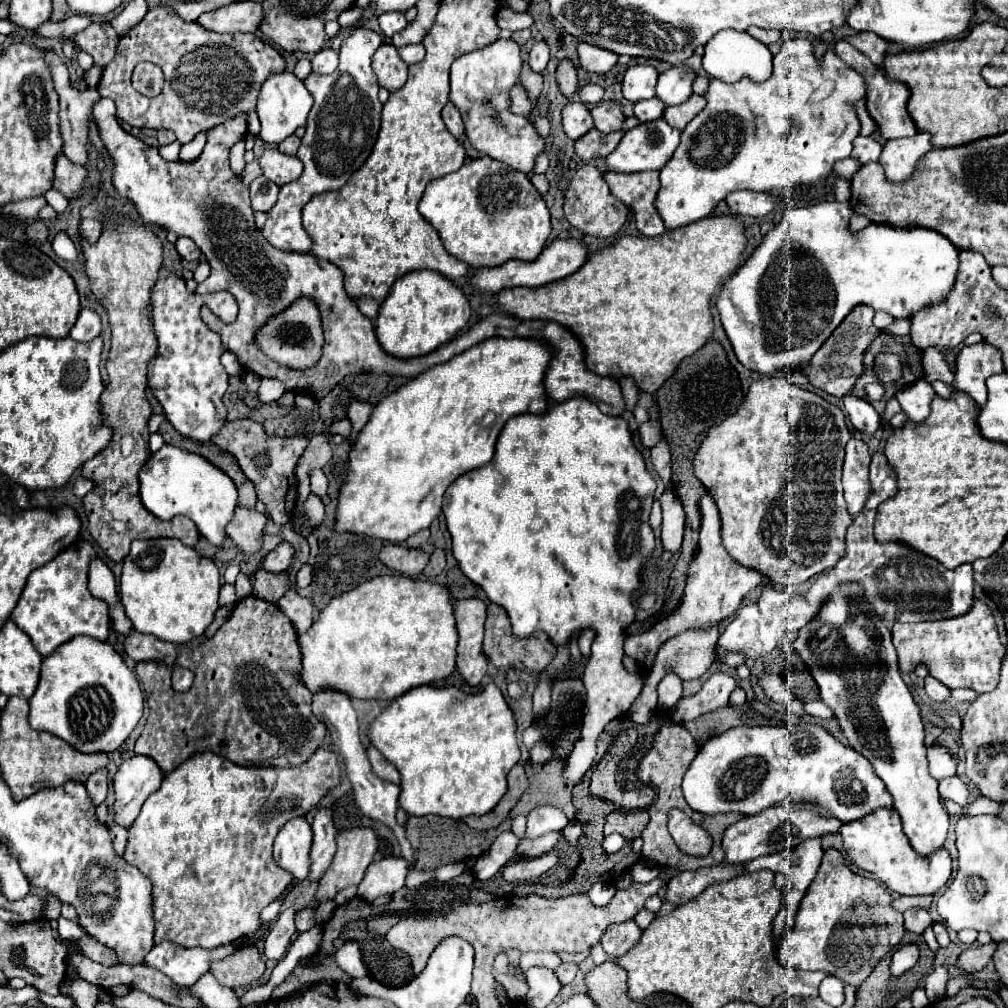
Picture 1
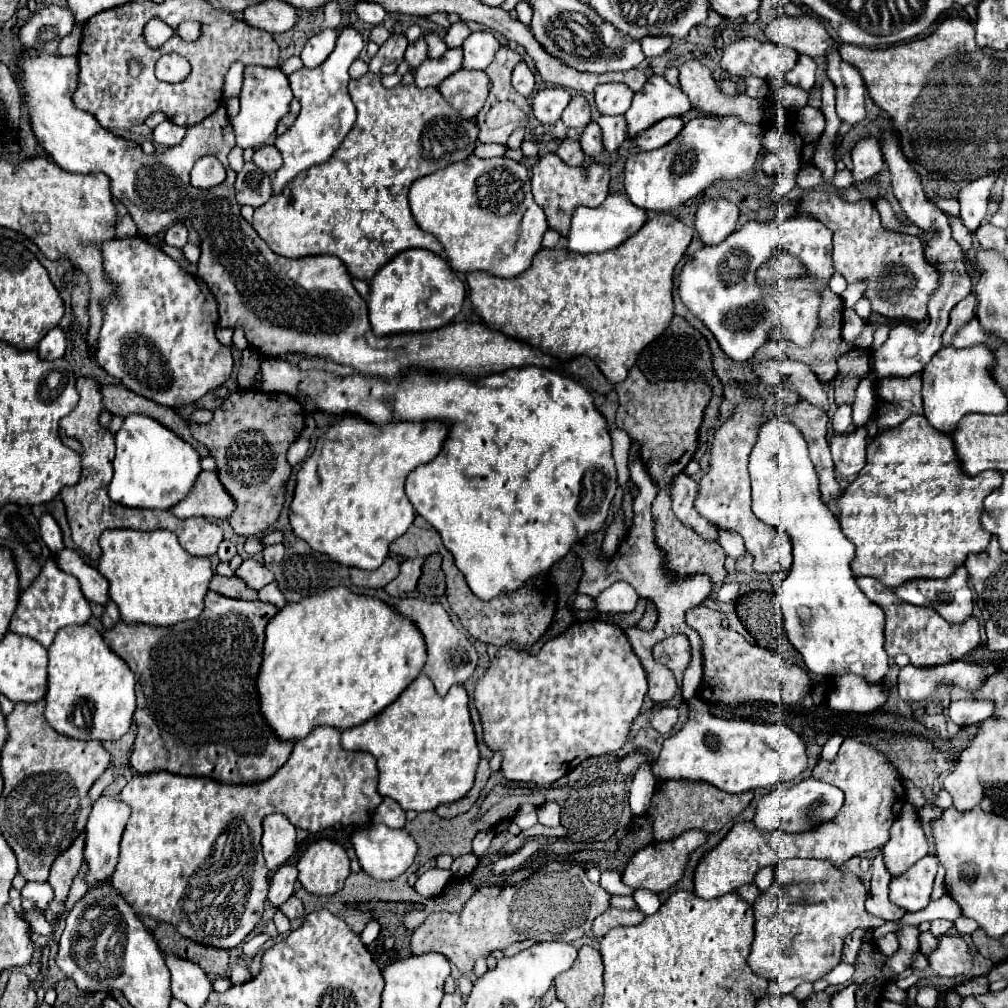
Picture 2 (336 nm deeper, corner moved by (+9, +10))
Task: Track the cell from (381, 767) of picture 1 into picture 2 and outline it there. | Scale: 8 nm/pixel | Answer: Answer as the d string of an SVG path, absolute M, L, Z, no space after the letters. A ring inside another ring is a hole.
M316 727L308 737L298 739L286 765L268 781L226 785L210 777L182 777L168 771L134 775L120 793L122 801L132 807L132 815L120 841L120 857L110 883L130 905L134 905L138 915L172 923L184 937L200 945L232 949L240 945L250 931L260 927L264 915L270 887L270 873L264 865L260 847L264 817L270 813L284 813L292 825L312 833L336 823L364 823L380 803L376 785L376 759L366 751L344 749L340 745L340 729L336 727Z

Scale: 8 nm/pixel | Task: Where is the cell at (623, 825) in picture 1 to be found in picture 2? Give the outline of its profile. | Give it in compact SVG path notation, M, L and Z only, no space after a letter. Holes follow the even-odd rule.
M634 751L624 759L616 759L612 755L590 757L568 773L566 785L544 789L546 801L556 801L562 807L562 827L568 831L568 839L606 841L618 829L624 829L632 821L632 813L628 807L628 791L634 771L644 761L650 761L646 751Z

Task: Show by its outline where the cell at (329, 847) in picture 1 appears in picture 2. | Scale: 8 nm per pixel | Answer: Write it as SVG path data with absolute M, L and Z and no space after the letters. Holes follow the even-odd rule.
M282 865L276 869L272 881L270 881L270 893L268 893L268 901L274 907L280 907L280 903L284 903L292 893L294 893L294 883L298 879L298 869L296 865Z

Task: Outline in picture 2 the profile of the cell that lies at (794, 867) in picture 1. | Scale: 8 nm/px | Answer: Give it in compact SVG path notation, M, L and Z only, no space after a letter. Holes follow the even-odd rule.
M764 867L764 869L760 869L760 873L756 875L756 881L754 881L754 883L758 885L760 891L766 891L766 889L772 885L774 875L776 875L776 869L774 869L774 867Z

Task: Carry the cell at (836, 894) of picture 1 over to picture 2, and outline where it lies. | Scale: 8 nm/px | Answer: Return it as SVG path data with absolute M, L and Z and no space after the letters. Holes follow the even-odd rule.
M790 859L782 871L776 867L776 879L768 891L764 891L754 903L754 931L756 939L760 933L768 935L768 943L752 943L748 965L752 971L768 981L784 981L790 977L804 977L808 981L816 981L824 975L824 971L836 967L840 963L842 943L854 929L874 929L884 925L886 921L874 917L864 907L866 901L866 885L852 873L842 873L826 859Z

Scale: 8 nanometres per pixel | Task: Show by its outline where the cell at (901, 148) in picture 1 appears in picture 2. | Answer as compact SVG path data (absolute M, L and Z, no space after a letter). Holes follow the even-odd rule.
M874 137L860 139L852 149L852 175L856 181L868 181L884 167L880 143Z

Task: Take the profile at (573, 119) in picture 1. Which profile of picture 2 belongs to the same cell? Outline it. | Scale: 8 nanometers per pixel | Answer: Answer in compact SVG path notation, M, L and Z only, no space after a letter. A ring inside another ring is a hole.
M548 87L538 91L532 97L532 109L534 109L534 117L538 121L542 121L542 125L554 125L556 121L560 121L562 111L566 109L566 105L570 103L572 95L570 91L562 89L562 87Z

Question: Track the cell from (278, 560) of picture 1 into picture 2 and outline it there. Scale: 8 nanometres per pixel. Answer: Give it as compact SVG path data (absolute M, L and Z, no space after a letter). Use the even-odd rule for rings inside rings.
M246 559L246 561L238 567L236 575L238 575L240 579L244 579L244 581L246 581L252 589L256 589L256 591L274 581L274 573L272 573L264 563L258 563L256 559Z

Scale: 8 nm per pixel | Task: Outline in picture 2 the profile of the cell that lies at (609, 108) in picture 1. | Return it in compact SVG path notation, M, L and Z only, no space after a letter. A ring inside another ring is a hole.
M584 95L572 97L572 101L562 113L562 121L566 127L572 127L572 129L584 129L590 123L590 105L584 99Z

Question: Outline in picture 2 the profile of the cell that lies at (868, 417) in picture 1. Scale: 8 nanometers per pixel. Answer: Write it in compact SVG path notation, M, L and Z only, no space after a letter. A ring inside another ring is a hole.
M840 405L836 413L832 415L832 429L844 433L852 425L852 407L850 405Z

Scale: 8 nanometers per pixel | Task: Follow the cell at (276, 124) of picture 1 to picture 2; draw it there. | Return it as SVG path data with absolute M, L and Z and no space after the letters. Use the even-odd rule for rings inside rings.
M246 67L244 69L244 85L240 93L240 113L232 119L232 127L236 133L236 145L246 149L258 149L268 141L268 137L276 131L278 121L290 111L290 101L294 99L288 77L282 73L280 67Z

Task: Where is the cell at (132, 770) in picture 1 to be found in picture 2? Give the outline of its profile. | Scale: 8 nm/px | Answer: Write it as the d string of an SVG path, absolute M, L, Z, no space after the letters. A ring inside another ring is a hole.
M100 795L96 799L96 803L92 805L92 813L88 817L86 823L86 849L84 849L84 857L86 863L90 867L88 871L88 885L98 885L100 881L108 881L112 875L112 869L118 861L118 843L124 831L124 825L128 821L132 813L130 805L124 805L124 801L120 799L120 795Z

